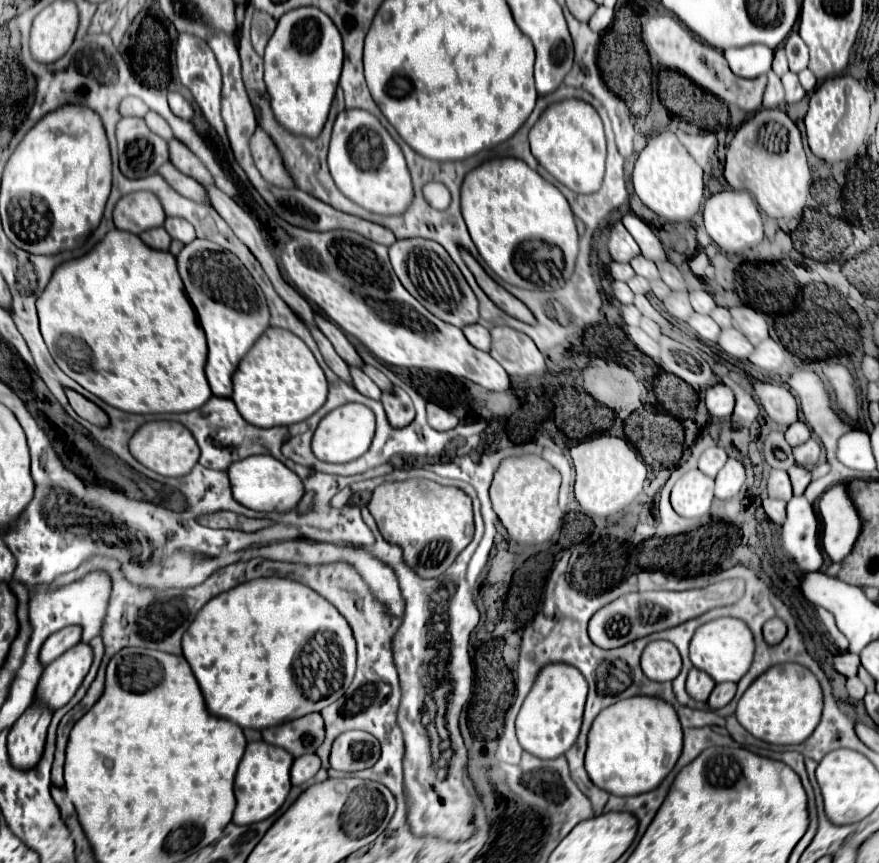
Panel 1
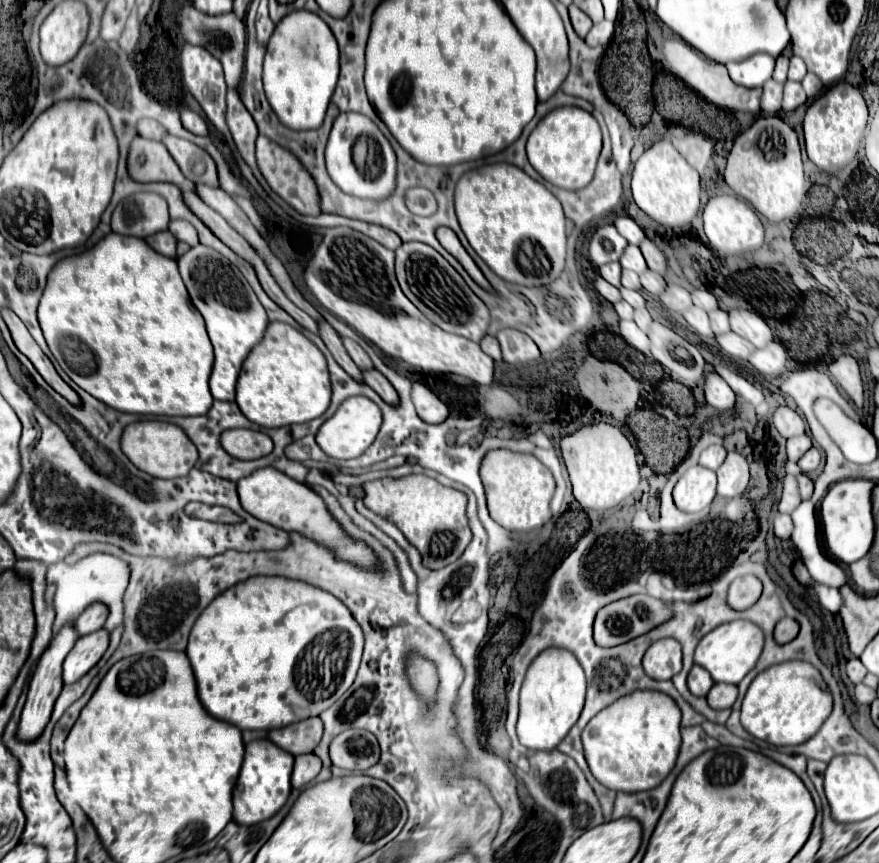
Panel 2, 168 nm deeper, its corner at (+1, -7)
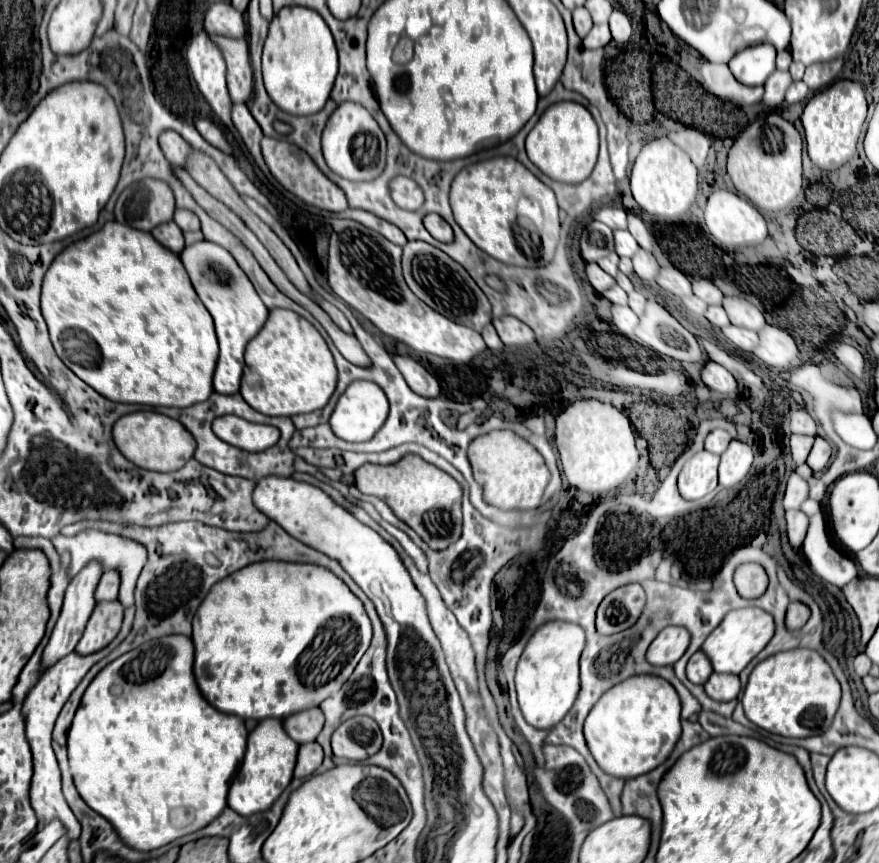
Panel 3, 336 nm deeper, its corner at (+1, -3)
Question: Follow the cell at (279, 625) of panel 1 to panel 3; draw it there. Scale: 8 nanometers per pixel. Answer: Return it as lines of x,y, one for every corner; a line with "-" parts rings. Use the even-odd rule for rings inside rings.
252,562
252,566
246,566
244,570
238,570
236,574
232,574
232,578
224,578
224,582
216,582
216,586
212,586
212,590
208,592
208,598
204,598
204,602
200,604
200,610
196,610
192,640
196,648
194,676
204,698
220,712
234,714
244,720
246,718
264,720
264,718
288,718
290,714
320,706
328,696
332,696
332,692
338,692
354,672
362,654
368,650
372,640
372,626
364,610
364,604
358,600
358,596
354,596
348,590
348,586
340,582
340,578
336,578
328,568
298,564
298,562

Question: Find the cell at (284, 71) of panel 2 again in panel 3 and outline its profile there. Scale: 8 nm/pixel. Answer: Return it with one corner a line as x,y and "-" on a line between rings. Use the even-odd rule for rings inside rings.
284,6
270,22
262,54
264,86
272,102
294,116
316,114
324,108
338,74
338,54
324,18
304,6

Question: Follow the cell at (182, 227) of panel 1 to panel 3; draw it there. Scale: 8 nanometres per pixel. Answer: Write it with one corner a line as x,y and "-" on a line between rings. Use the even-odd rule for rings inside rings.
176,210
174,222
186,232
186,230
200,230
200,220
194,212
190,210

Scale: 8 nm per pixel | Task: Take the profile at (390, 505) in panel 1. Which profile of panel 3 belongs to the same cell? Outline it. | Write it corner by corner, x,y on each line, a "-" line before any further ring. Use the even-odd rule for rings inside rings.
406,454
396,464
360,466
360,470
356,470
354,476
356,476
354,484
362,494
372,494
382,498
402,522
406,522
412,530
416,530
422,536
422,540
430,548
444,550
460,538
462,488
450,474
446,474
438,466
428,464
416,454

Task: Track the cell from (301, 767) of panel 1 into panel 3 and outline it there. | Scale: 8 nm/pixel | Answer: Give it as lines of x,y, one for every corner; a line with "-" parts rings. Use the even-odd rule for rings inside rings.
308,742
308,744
300,746
294,776
296,778
312,776
316,772
316,768
322,764
322,758
324,758
324,752
322,752
322,746
318,742

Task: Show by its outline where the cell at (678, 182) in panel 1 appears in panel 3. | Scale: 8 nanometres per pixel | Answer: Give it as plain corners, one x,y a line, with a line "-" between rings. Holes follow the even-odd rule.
668,136
654,138
640,150
632,166
630,184
634,200
650,216
668,216
668,218
680,216
688,212
698,194
696,166
692,164
690,156
682,148
678,148

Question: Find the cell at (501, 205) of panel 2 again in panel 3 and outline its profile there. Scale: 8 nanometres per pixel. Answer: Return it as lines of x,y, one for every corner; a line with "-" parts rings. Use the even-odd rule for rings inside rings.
498,156
492,160
484,160
478,164
470,164
462,168
452,182
452,212
456,224
466,232
466,236
492,258
512,264
512,266
544,266
552,260
558,236
560,236
560,220
558,220
558,204
554,192
540,182
526,166
522,166
516,158
-
530,222
534,224
534,232
530,232

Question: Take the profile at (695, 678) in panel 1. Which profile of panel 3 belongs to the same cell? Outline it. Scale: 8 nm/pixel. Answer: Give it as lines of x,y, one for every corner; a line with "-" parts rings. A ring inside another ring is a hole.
698,650
696,654
692,654
692,658
688,660
688,666
686,666
686,674
688,674
690,682
704,684
710,678
712,672
714,670
710,666
710,660
708,660
708,656
702,650

